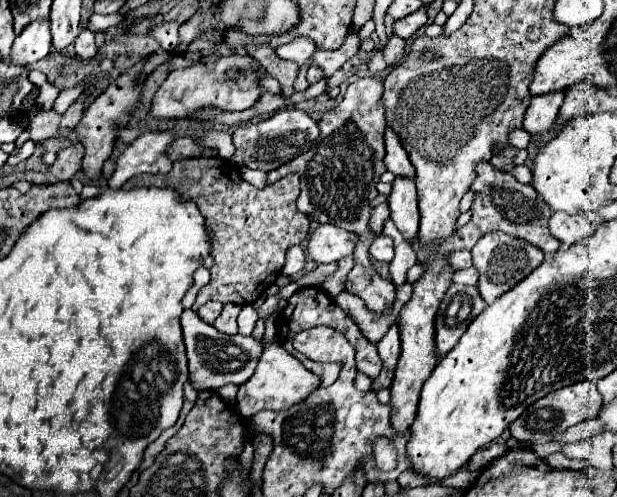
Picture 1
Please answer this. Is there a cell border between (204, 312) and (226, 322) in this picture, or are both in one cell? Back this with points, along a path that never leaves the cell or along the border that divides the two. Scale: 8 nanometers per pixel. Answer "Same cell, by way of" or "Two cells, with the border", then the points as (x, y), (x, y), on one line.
Two cells, with the border (213, 325), (213, 323), (216, 321), (216, 318), (218, 318), (218, 316), (220, 316), (220, 314), (222, 313), (223, 305)

